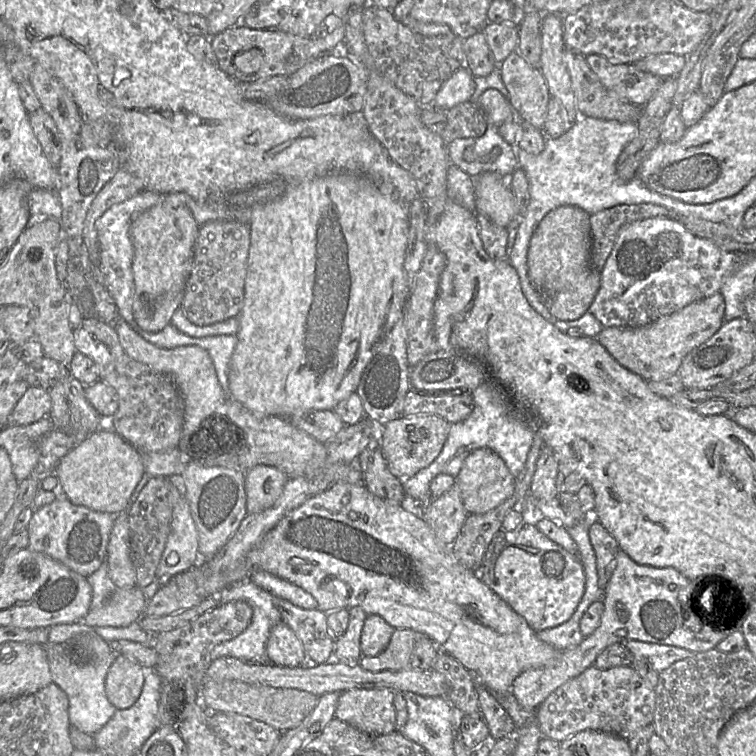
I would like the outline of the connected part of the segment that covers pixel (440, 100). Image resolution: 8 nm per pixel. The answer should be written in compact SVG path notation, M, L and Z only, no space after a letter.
M463 65L444 82L435 95L432 106L438 110L448 110L468 102L475 87L474 75Z

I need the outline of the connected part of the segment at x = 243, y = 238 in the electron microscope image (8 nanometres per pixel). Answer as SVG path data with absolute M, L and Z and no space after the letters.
M212 221L199 226L192 268L181 308L192 323L207 326L239 317L244 303L250 229L236 221Z

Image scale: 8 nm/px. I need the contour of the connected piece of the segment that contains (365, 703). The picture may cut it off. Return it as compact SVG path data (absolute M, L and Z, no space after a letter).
M356 688L340 694L334 718L371 735L395 731L395 692L388 688Z

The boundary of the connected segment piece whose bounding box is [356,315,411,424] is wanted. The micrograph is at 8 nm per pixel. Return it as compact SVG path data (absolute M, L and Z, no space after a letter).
M403 315L396 321L383 344L366 366L356 390L362 400L366 416L380 424L386 424L403 416L404 399L411 389L411 368L407 359L406 340L407 333Z

